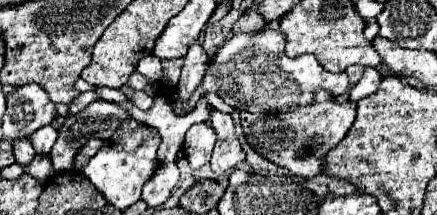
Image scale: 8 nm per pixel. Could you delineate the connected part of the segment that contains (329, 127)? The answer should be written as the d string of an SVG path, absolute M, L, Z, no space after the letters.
M326 92L314 94L314 104L288 114L250 114L240 112L242 130L248 144L266 160L288 168L294 176L310 178L320 174L324 154L334 148L350 130L356 116L356 104L344 102L336 104L334 96Z

